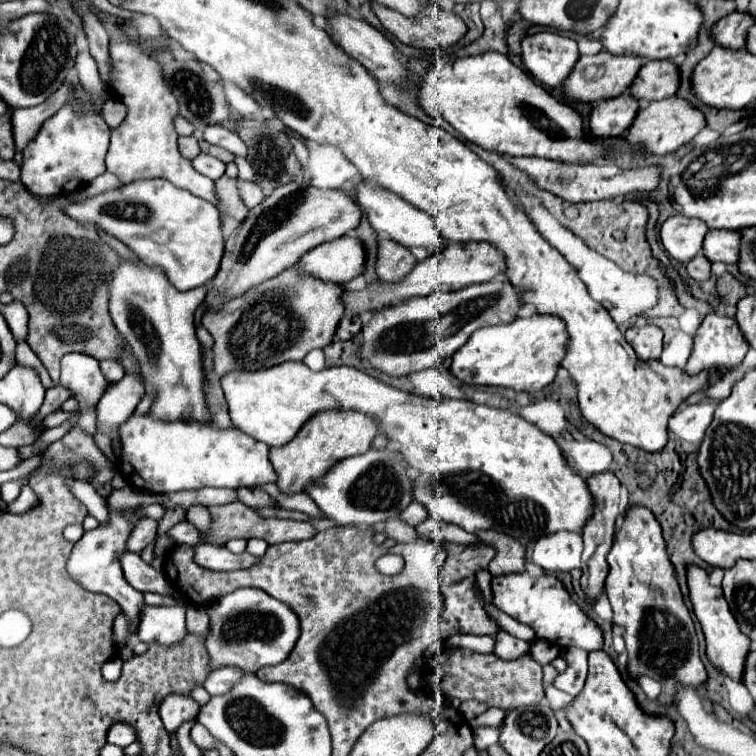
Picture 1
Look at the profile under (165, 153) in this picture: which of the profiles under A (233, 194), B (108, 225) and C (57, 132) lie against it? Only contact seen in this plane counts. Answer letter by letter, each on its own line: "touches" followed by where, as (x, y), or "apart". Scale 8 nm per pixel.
A: touches (215, 194)
B: touches (174, 185)
C: touches (107, 150)

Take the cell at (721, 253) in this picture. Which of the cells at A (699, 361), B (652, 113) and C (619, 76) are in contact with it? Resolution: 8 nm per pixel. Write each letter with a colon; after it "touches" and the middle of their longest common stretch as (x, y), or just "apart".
A: apart
B: apart
C: apart

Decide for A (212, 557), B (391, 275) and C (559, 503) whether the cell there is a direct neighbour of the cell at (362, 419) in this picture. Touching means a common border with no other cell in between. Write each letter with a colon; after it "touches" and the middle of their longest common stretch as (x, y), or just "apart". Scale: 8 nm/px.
A: apart
B: apart
C: touches (329, 409)

